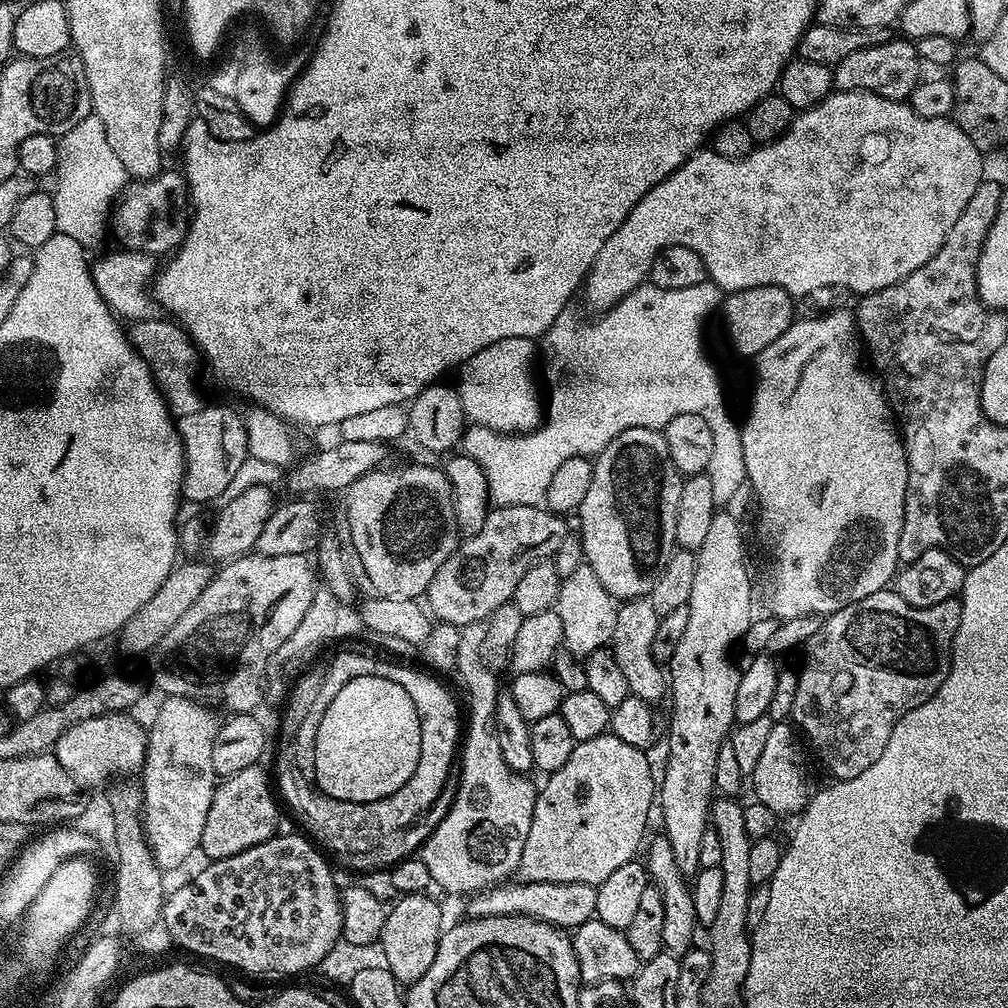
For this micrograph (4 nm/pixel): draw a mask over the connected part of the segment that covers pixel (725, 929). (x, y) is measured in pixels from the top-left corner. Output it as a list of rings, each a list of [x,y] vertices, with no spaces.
[[[716,798],[712,802],[710,826],[718,834],[722,846],[722,903],[714,922],[707,925],[708,952],[712,961],[708,964],[708,977],[699,989],[698,996],[738,996],[744,998],[744,983],[750,970],[752,937],[747,926],[747,907],[754,887],[752,881],[752,848],[754,842],[746,834],[742,819],[744,804],[736,798]]]

